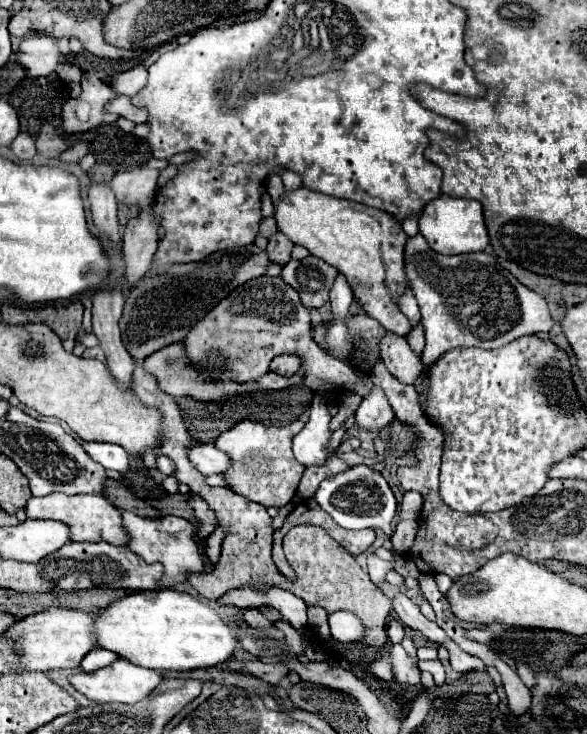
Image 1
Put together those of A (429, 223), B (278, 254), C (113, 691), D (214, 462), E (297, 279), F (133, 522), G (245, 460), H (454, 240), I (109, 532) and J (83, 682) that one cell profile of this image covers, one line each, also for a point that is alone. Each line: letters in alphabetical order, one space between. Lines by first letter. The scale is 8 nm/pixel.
A H
B
C J
D
E
F
G
I

